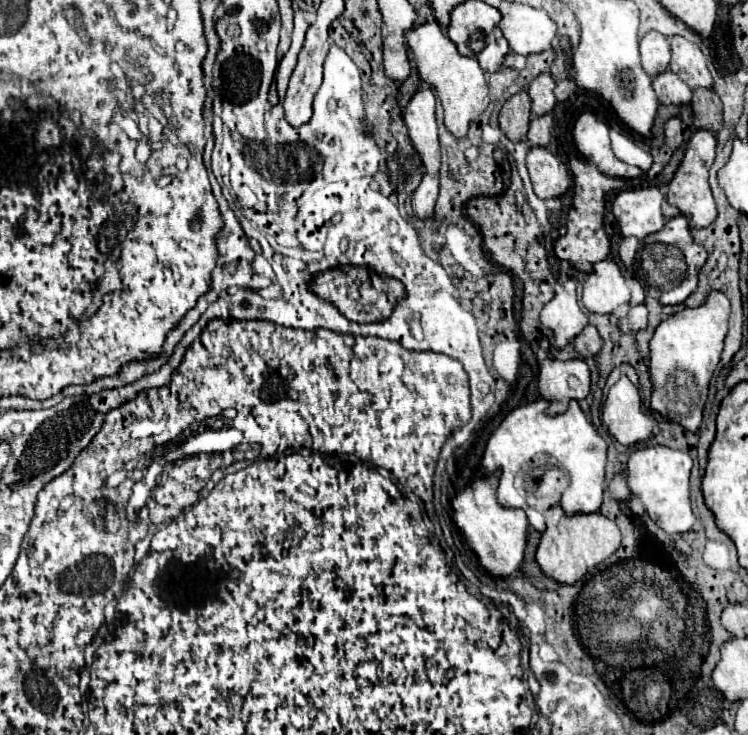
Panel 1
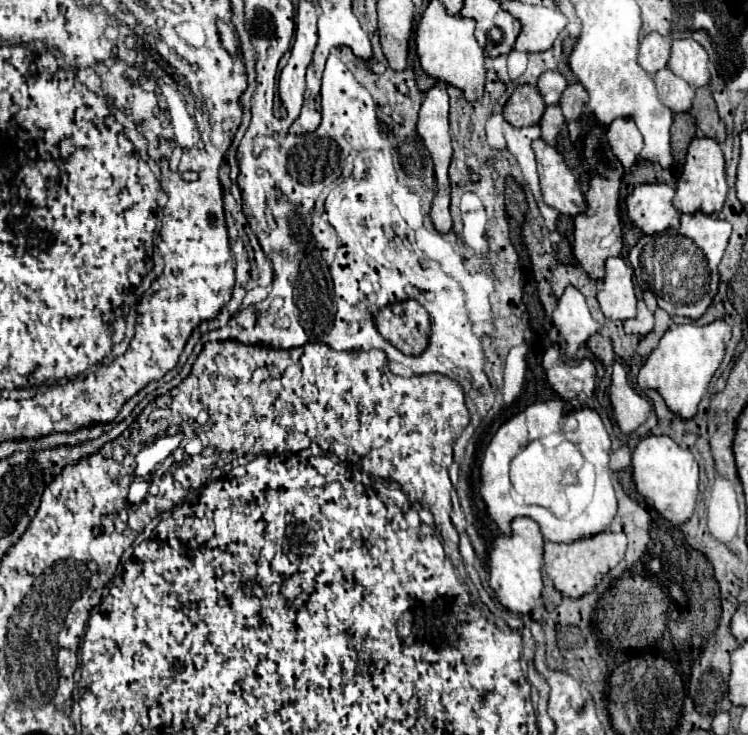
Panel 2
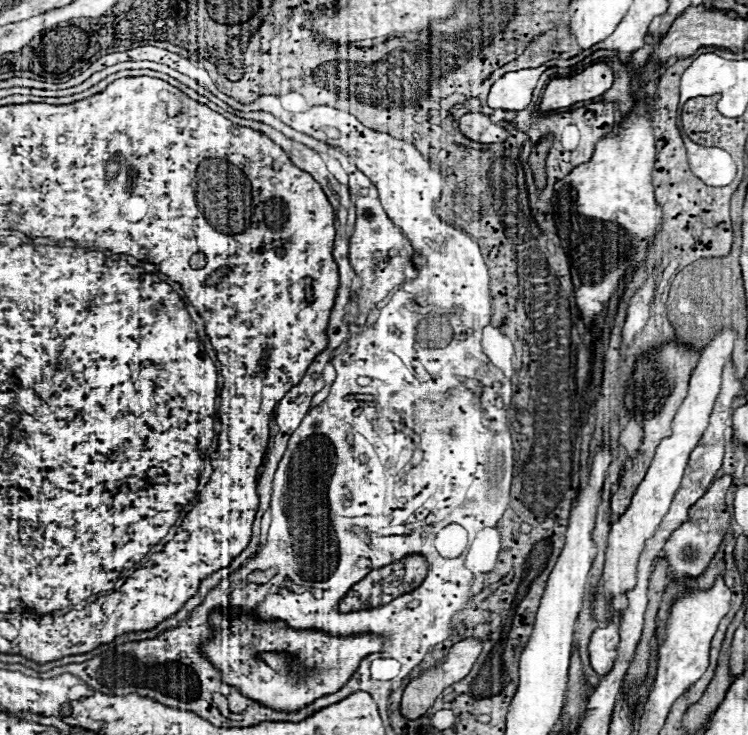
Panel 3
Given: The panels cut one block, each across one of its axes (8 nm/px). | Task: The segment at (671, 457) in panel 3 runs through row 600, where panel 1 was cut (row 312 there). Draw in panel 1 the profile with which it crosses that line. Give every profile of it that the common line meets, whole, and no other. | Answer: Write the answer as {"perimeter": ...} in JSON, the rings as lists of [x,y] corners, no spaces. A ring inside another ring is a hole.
{"perimeter":[[[614,260],[594,264],[594,272],[586,278],[582,290],[582,304],[594,314],[612,314],[616,308],[628,304],[630,288]]]}

